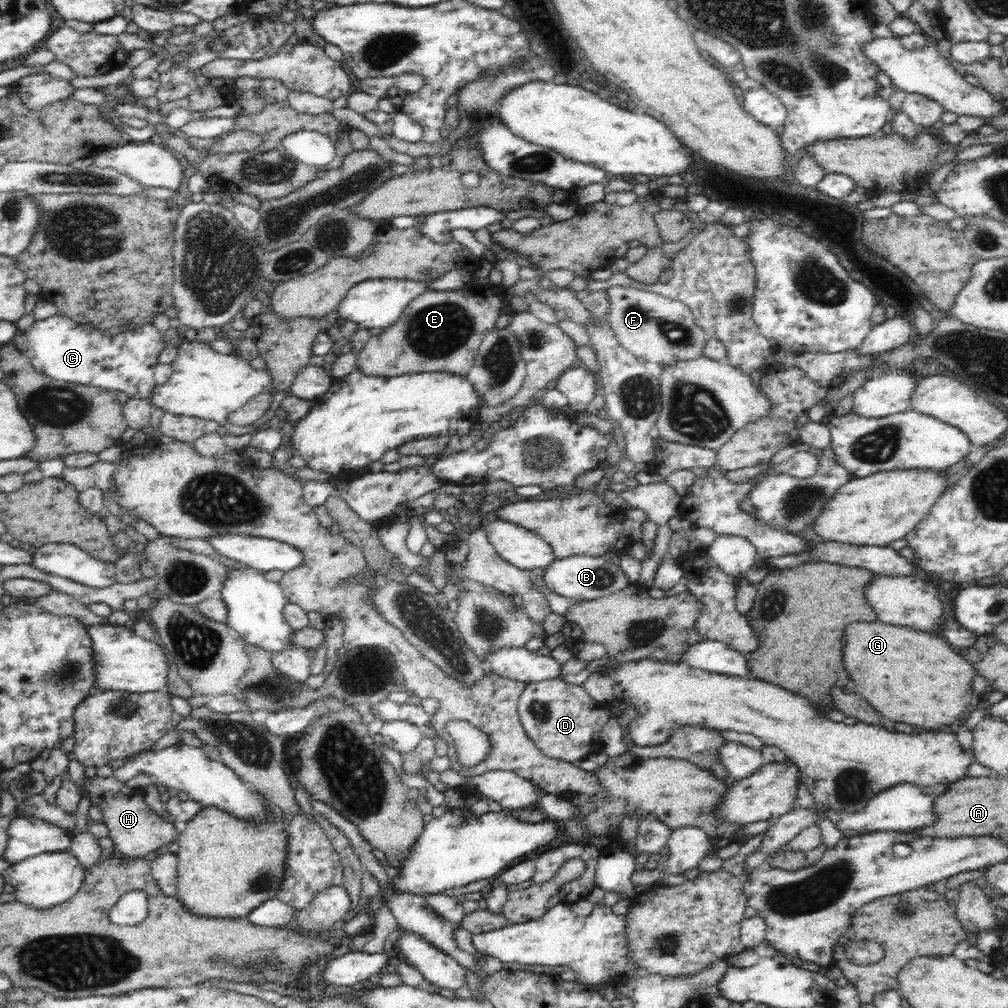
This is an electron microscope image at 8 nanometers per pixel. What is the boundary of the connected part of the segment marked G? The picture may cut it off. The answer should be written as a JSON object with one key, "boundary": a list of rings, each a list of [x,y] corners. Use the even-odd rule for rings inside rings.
{"boundary":[[[856,622],[846,628],[846,646],[844,646],[844,666],[849,678],[855,682],[854,691],[872,708],[895,722],[905,722],[928,731],[940,731],[955,728],[968,713],[976,700],[972,693],[974,665],[965,660],[939,634],[918,632],[911,628],[892,628],[882,622]]]}

